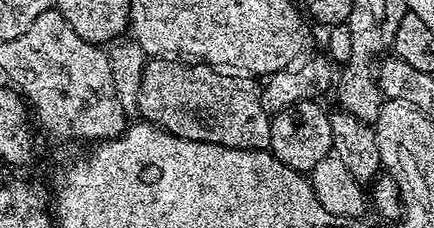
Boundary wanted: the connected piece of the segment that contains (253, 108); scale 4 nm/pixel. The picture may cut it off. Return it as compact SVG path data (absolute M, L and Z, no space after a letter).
M149 58L138 97L139 118L174 137L190 141L239 151L269 150L273 116L261 99L261 92L248 91L243 81L243 78L221 73L207 63Z

